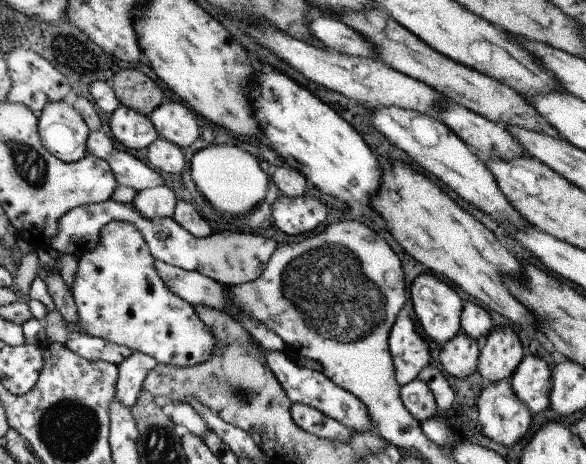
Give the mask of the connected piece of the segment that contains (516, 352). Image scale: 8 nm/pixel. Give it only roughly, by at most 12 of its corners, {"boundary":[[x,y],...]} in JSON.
{"boundary":[[497,326],[480,349],[476,371],[487,383],[511,379],[523,345]]}

